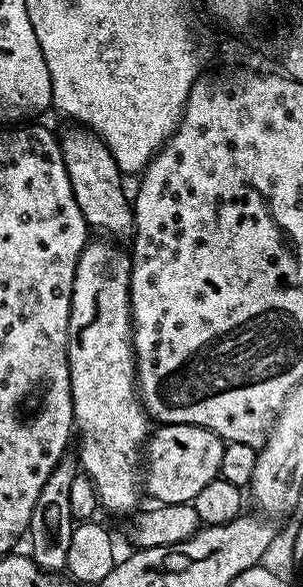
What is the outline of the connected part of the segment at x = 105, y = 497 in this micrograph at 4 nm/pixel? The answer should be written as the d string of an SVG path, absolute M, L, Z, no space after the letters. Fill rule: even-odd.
M87 241L72 280L68 364L76 444L78 440L76 461L81 473L92 480L101 509L130 516L140 506L140 455L152 422L138 396L130 320L130 256L118 247L121 245L100 241Z

